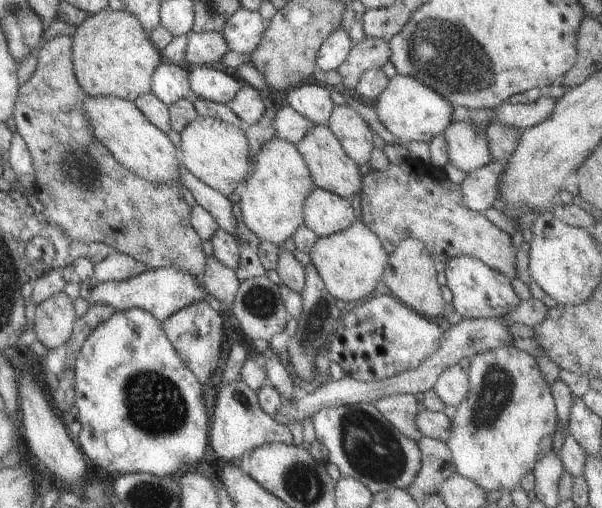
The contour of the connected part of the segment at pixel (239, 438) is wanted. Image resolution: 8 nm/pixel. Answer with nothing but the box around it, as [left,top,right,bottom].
[208,378,293,464]

